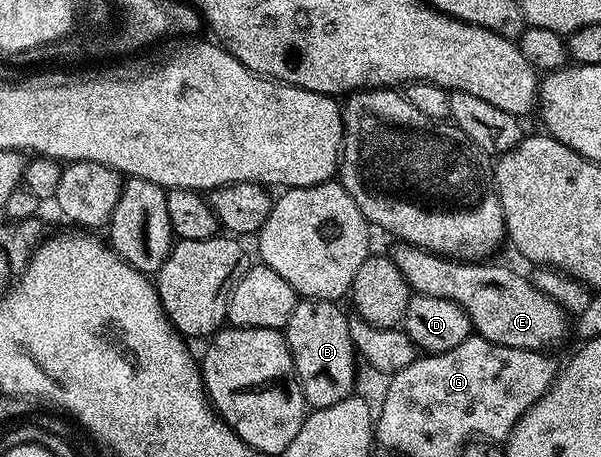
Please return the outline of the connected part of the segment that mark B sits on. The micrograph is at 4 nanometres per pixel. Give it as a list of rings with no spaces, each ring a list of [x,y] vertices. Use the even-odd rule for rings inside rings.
[[[301,298],[294,305],[294,313],[290,313],[290,321],[282,328],[288,348],[292,354],[292,369],[300,388],[304,394],[305,404],[309,408],[335,405],[350,394],[353,394],[356,383],[356,363],[358,354],[356,347],[350,339],[350,330],[347,324],[348,315],[340,308],[339,302],[331,299],[305,299]]]

